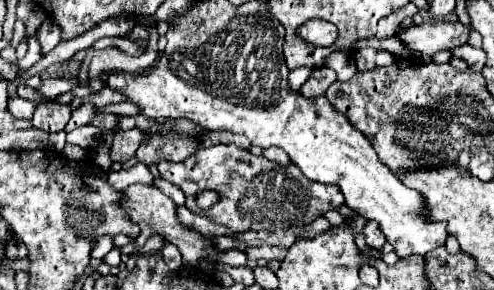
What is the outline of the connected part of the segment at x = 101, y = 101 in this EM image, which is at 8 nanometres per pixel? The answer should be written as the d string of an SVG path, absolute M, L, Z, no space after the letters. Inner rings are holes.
M102 88L100 92L88 96L88 98L74 98L74 102L70 104L72 108L80 106L82 102L92 102L96 104L98 108L104 108L108 104L118 104L118 102L128 102L128 96L124 96L122 92L112 92L112 88Z

